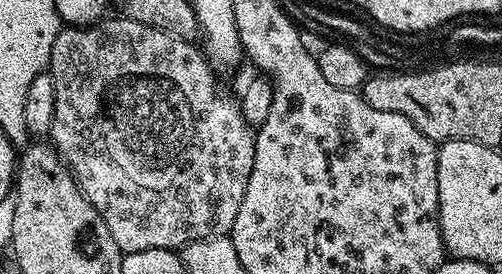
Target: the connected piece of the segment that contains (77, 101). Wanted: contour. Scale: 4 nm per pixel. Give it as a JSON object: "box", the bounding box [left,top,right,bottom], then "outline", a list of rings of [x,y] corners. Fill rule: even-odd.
{"box":[49,18,255,254],"outline":[[[104,18],[90,26],[67,26],[57,34],[49,65],[49,75],[53,78],[55,87],[55,113],[49,133],[50,143],[74,173],[85,198],[100,212],[105,225],[113,234],[114,241],[124,254],[158,248],[179,250],[185,244],[192,244],[194,240],[228,235],[237,218],[237,210],[241,210],[245,186],[249,186],[249,174],[253,170],[255,153],[255,132],[251,125],[245,122],[243,111],[239,108],[239,100],[227,92],[219,92],[218,86],[215,85],[216,73],[192,41],[170,36],[165,34],[165,30],[145,26],[136,20],[118,19]]]}

